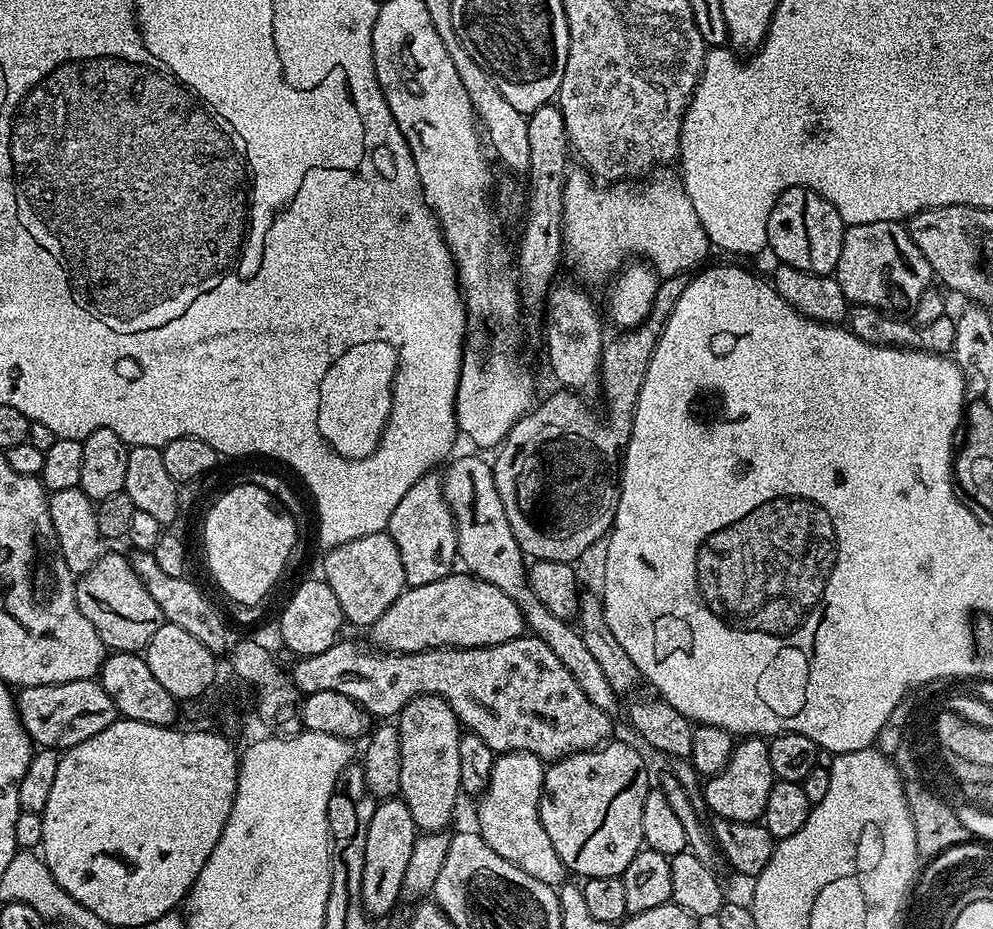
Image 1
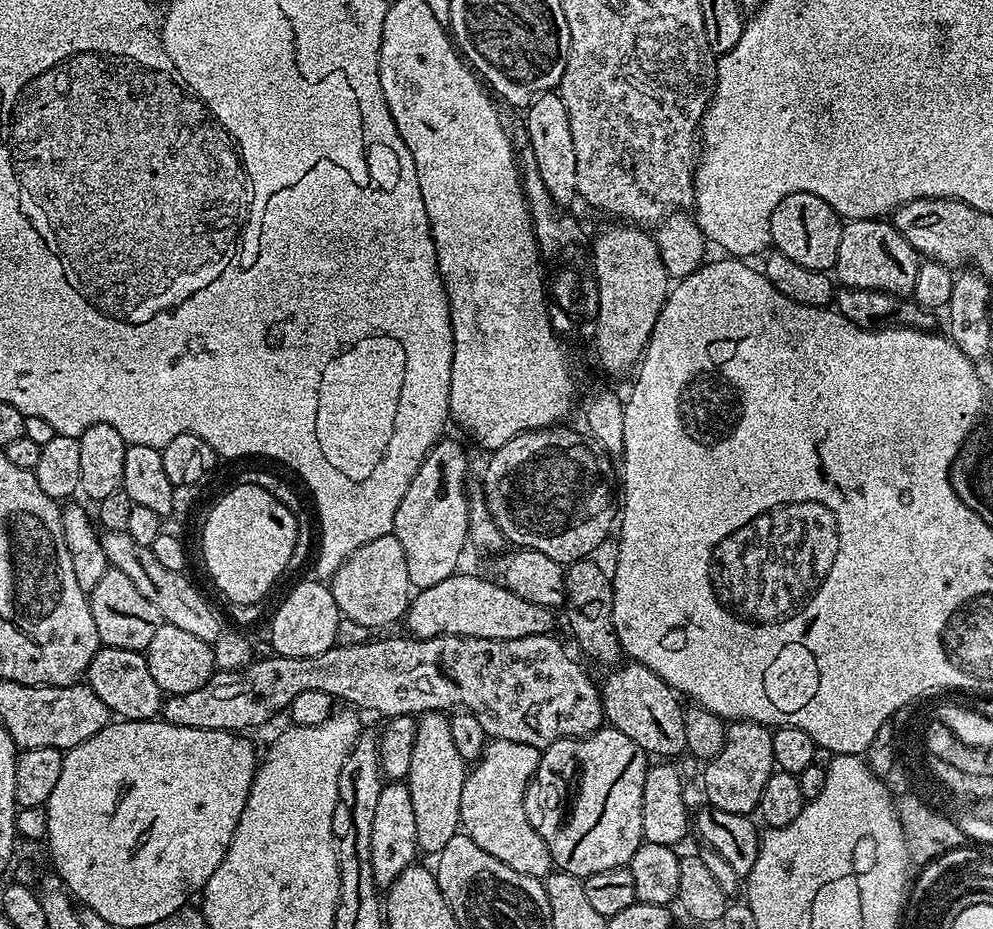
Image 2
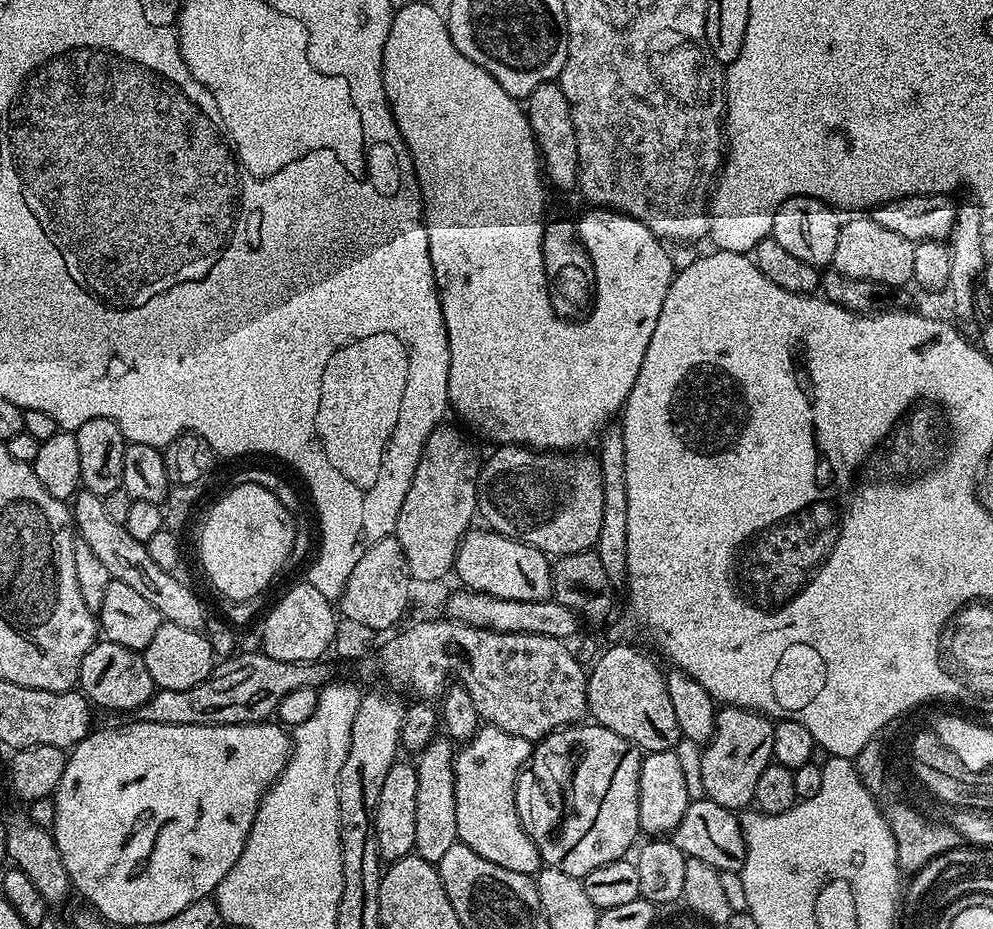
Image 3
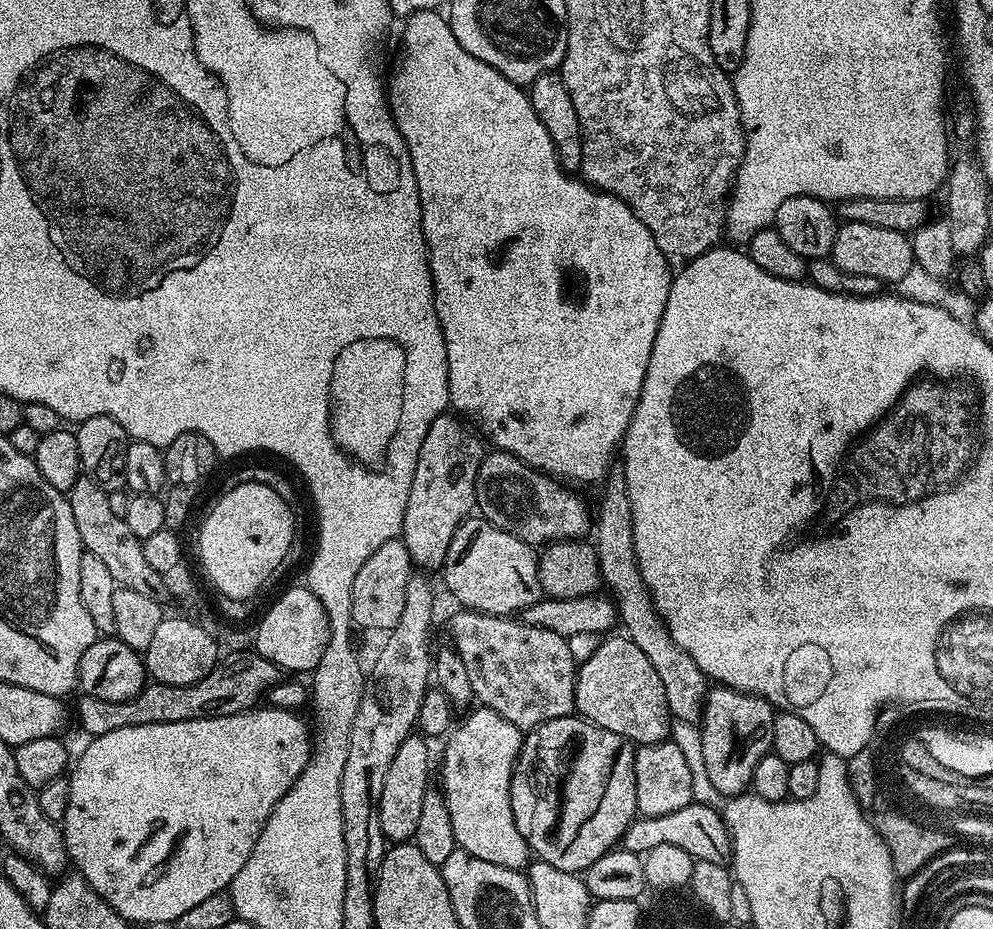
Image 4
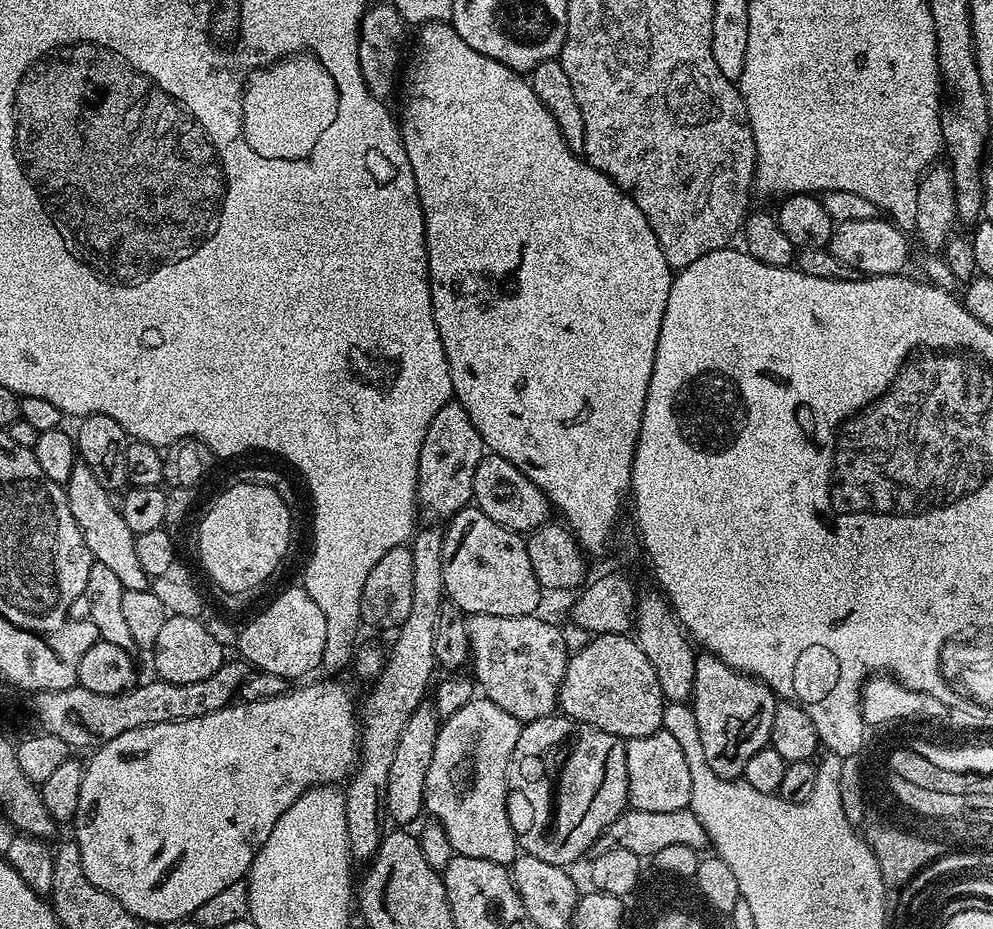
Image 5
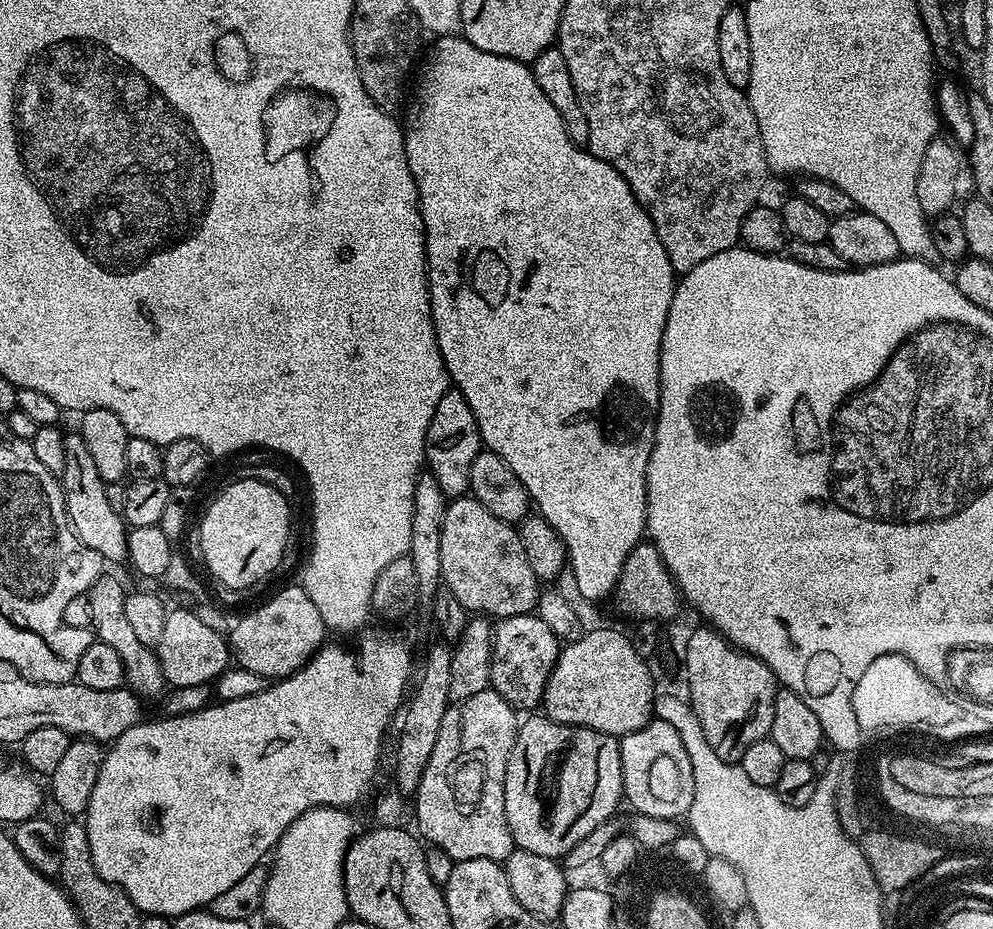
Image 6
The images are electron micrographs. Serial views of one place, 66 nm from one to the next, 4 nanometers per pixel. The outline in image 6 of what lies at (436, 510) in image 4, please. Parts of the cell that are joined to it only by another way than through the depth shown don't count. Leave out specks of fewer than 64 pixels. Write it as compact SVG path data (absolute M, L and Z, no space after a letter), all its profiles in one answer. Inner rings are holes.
M455 390L442 394L438 407L434 409L434 418L430 418L430 426L426 430L424 458L427 471L438 478L438 486L445 497L455 498L469 491L470 466L474 466L474 458L481 450L478 422L474 418L474 410L470 410L470 402L466 402L464 395Z

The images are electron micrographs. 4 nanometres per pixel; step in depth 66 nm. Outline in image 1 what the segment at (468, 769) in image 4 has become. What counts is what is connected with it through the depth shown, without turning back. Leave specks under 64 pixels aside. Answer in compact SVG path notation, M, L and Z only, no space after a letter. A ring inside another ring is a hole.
M529 752L497 755L487 790L479 797L476 824L480 836L506 862L518 866L538 882L559 886L565 883L566 869L558 850L550 843L540 817L540 789L544 786L545 761Z

